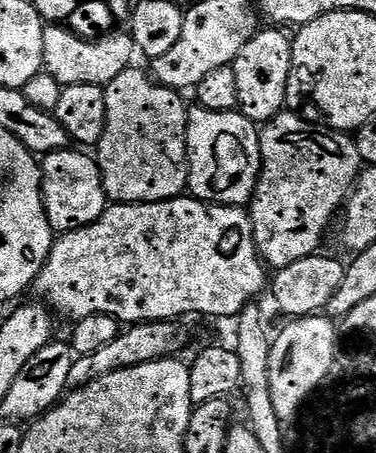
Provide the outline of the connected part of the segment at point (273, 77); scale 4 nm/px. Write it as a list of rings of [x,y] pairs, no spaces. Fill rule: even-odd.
[[[262,28],[254,35],[254,39],[235,56],[232,71],[235,76],[237,109],[250,122],[265,124],[271,118],[283,113],[282,106],[288,101],[286,85],[290,79],[290,48],[289,37],[285,38],[278,28]]]

